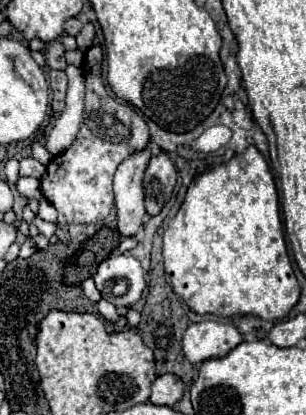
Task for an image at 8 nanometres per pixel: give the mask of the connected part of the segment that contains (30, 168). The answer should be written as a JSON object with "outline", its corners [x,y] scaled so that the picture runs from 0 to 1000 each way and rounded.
{"outline":[[[75,381],[62,419],[69,424],[108,424],[108,429],[134,434],[141,419],[147,419],[147,400],[127,386],[114,386],[114,381]]]}

